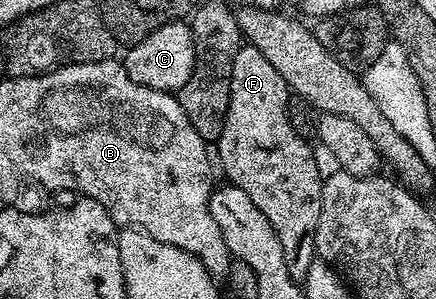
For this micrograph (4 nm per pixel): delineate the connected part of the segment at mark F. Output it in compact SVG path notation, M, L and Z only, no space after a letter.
M252 43L242 44L235 55L235 63L231 67L231 99L227 107L227 119L221 136L215 142L217 153L221 156L221 165L232 184L237 185L247 195L251 195L251 203L267 215L275 235L279 235L279 243L283 243L283 255L287 259L289 273L299 283L304 282L305 272L315 259L313 236L319 227L319 211L321 210L321 187L323 172L317 166L317 157L313 149L304 141L289 122L287 106L291 90L285 84L283 75L271 67L267 55L259 51Z

